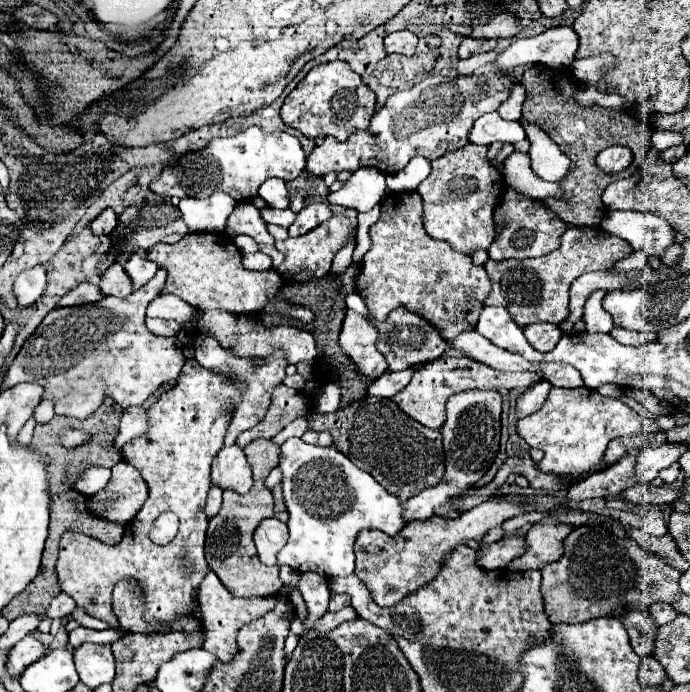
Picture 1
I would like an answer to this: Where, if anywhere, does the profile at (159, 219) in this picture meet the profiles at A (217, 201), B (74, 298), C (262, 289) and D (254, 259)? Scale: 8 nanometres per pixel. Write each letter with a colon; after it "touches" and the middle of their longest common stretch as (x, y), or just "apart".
A: touches (182, 218)
B: apart
C: touches (168, 243)
D: apart

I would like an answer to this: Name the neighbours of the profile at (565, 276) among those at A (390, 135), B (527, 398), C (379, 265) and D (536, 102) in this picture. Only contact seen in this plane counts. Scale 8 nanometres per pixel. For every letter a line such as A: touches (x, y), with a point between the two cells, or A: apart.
A: apart
B: apart
C: touches (489, 285)
D: touches (583, 225)

